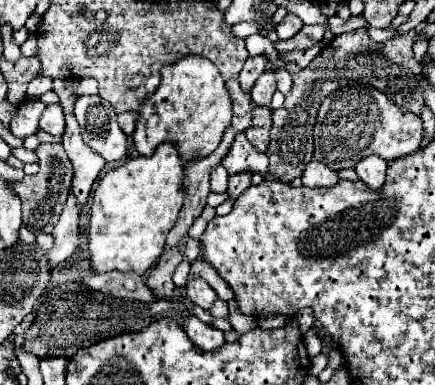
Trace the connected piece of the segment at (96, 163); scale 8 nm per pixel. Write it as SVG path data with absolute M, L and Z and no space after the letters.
M66 115L66 131L62 137L62 145L66 149L66 155L70 157L72 167L74 167L72 193L76 197L78 207L82 209L86 205L88 195L90 195L92 183L96 181L96 177L102 171L106 161L82 141L74 115Z

